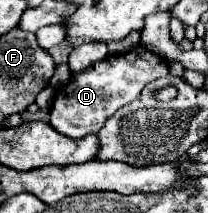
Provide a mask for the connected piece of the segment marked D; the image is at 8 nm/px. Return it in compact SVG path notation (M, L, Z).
M135 46L125 54L109 56L105 58L105 62L97 62L89 66L85 72L73 74L71 82L57 90L49 124L59 134L73 140L85 138L89 134L97 134L97 130L101 130L101 126L109 116L113 116L121 106L139 98L141 90L149 82L157 80L167 72L169 72L167 62L143 46Z

